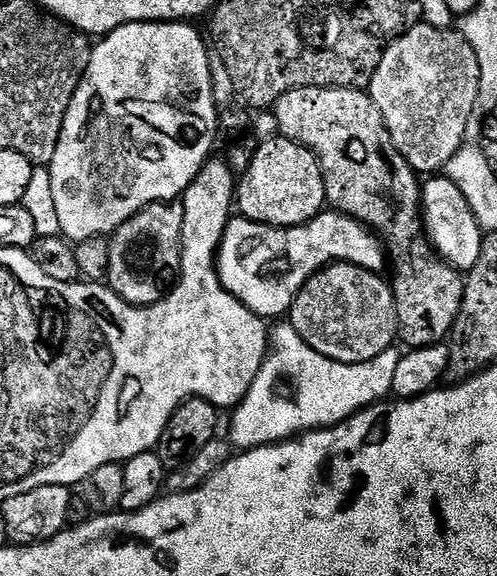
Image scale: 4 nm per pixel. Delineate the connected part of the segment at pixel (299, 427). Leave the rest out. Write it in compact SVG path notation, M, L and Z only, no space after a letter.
M291 322L280 323L284 324L271 329L268 355L258 378L231 413L230 440L237 449L262 448L317 428L333 428L355 412L392 396L394 373L402 355L399 347L390 347L376 358L357 364L332 361L311 348Z

